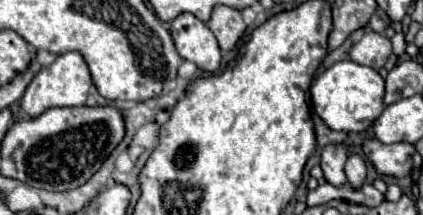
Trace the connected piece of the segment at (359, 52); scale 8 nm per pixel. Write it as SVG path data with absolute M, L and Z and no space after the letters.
M367 31L363 35L363 39L357 41L349 51L351 61L373 67L377 71L385 65L389 55L391 55L391 39L387 35L375 33L375 31Z

